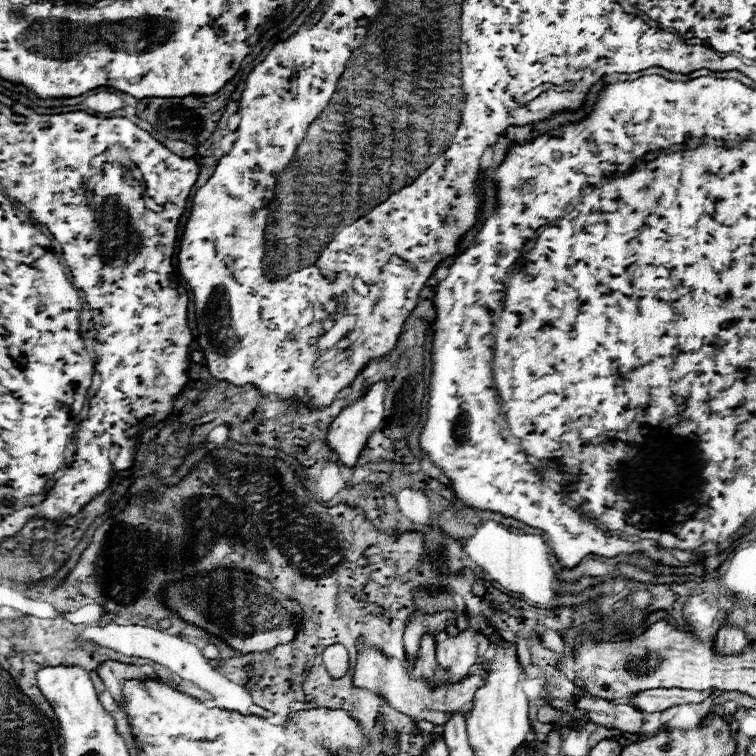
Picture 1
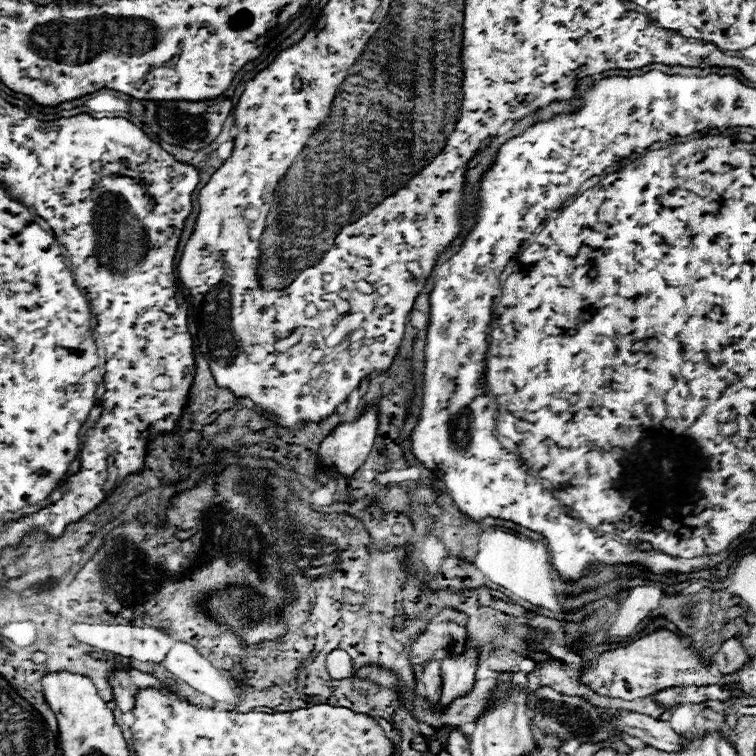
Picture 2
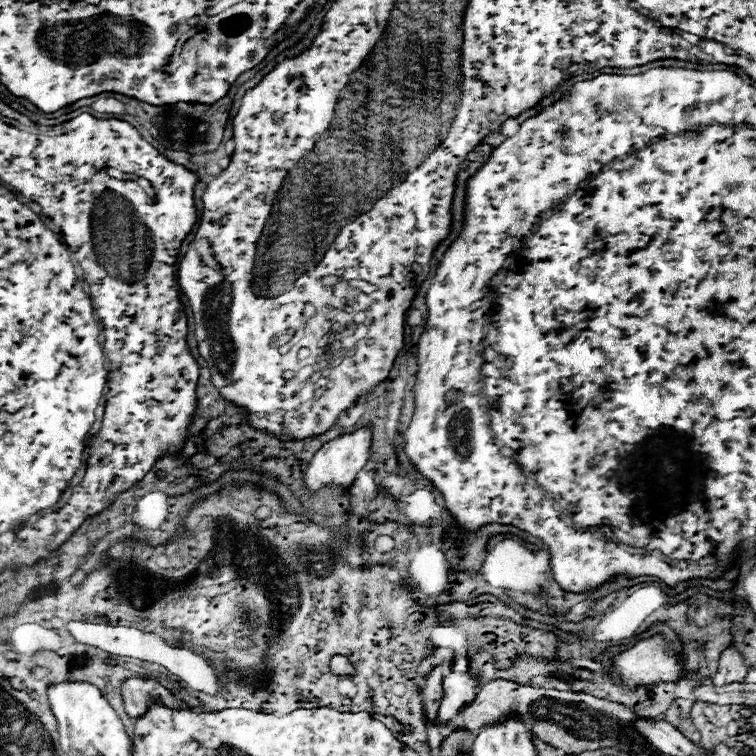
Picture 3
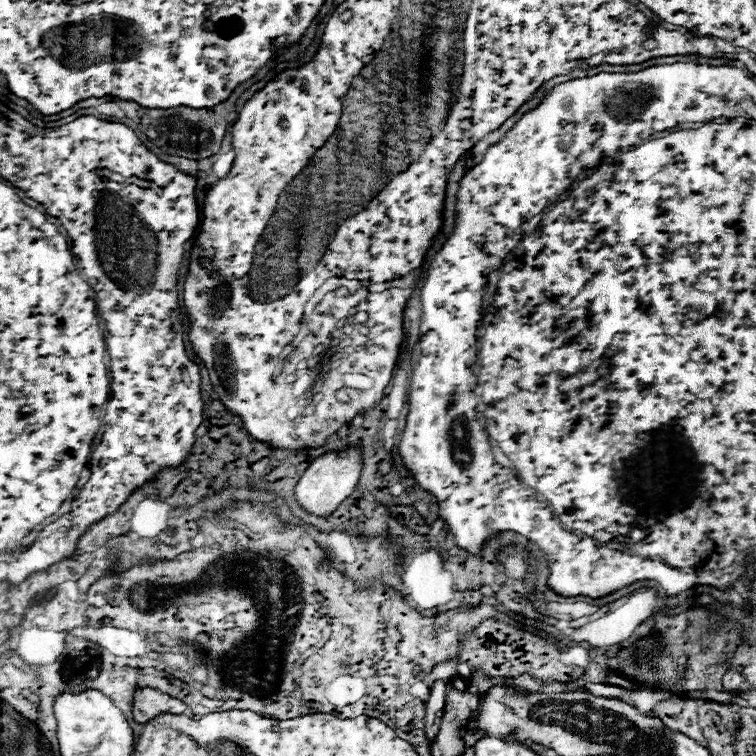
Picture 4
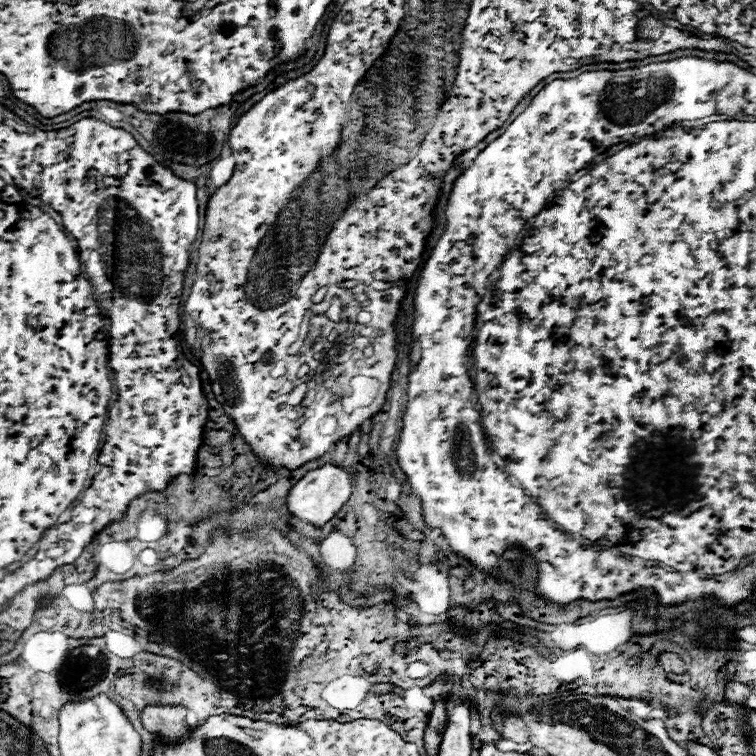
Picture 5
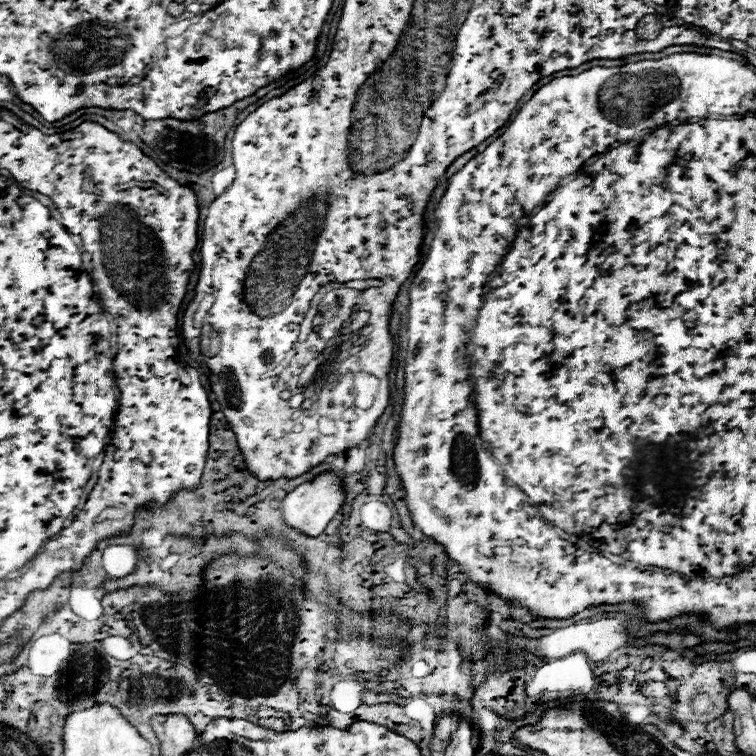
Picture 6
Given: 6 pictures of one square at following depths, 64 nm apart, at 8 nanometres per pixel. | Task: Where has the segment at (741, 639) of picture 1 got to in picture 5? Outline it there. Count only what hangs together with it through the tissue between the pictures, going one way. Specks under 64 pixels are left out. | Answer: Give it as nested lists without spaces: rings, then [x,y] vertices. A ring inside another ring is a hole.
[[[728,682],[726,686],[726,702],[730,706],[738,706],[742,710],[746,710],[744,702],[750,698],[750,688],[740,684],[740,682]]]

